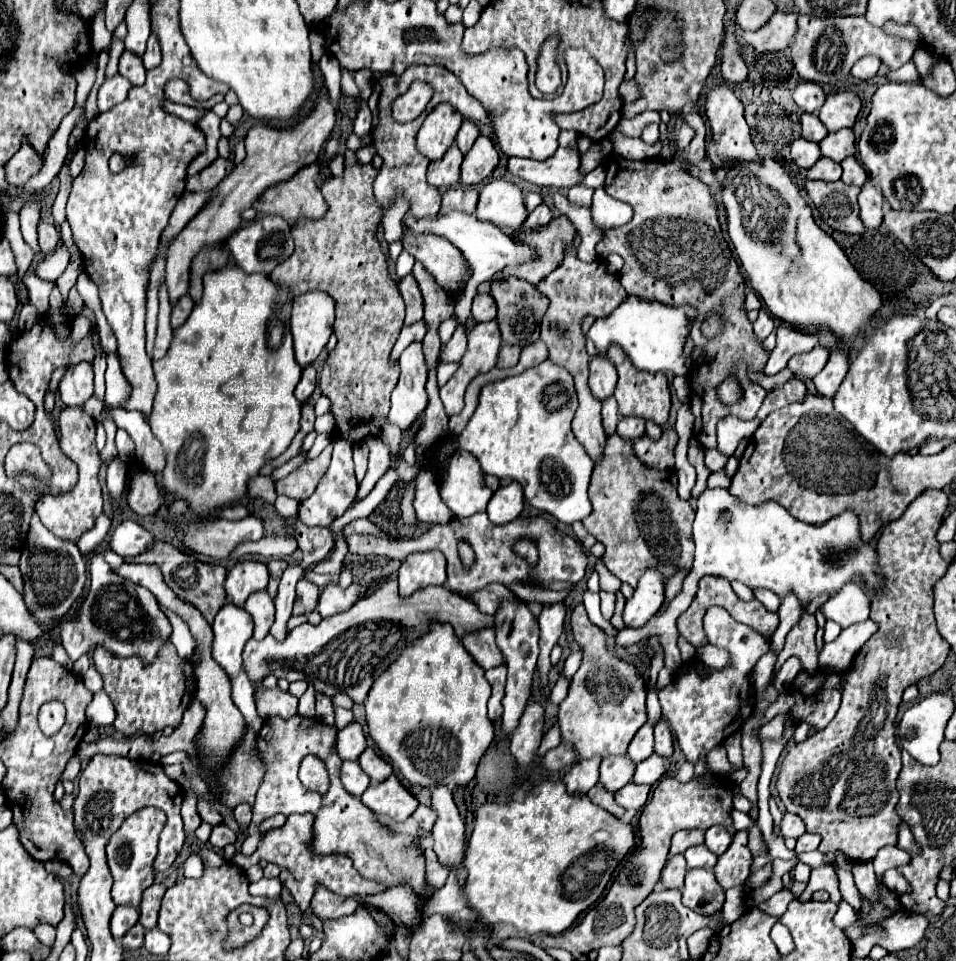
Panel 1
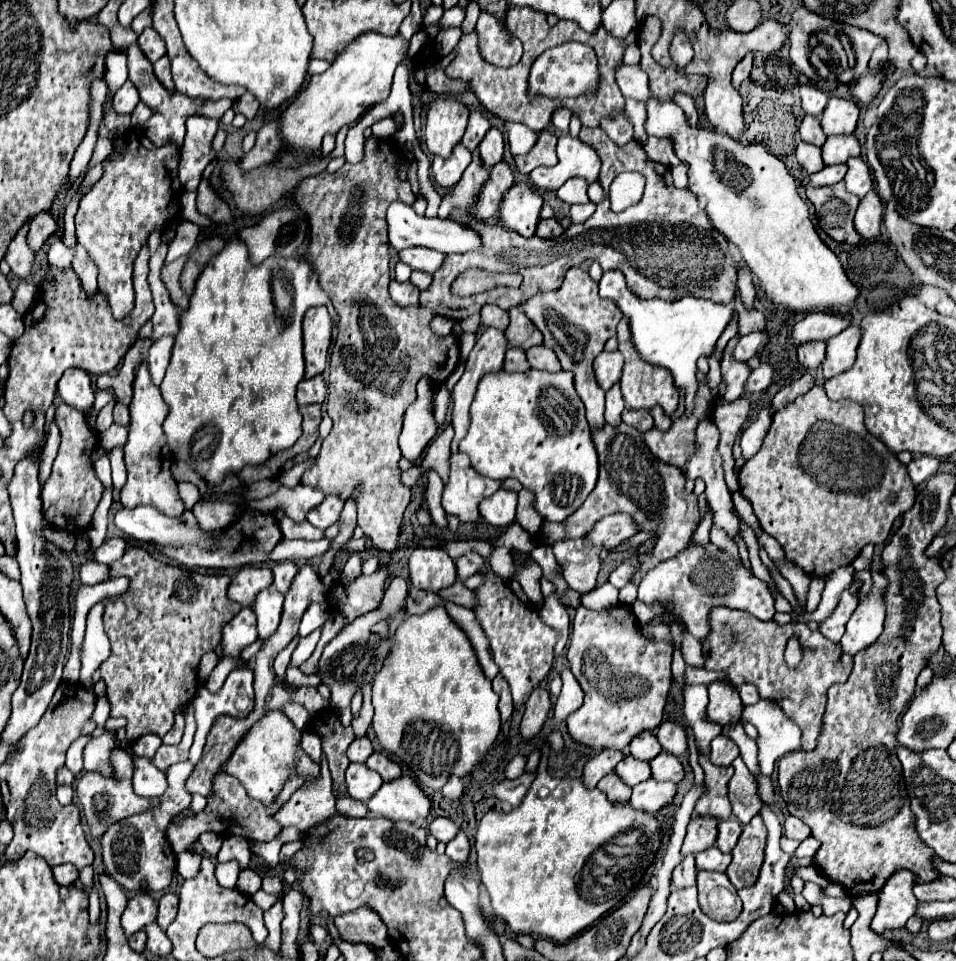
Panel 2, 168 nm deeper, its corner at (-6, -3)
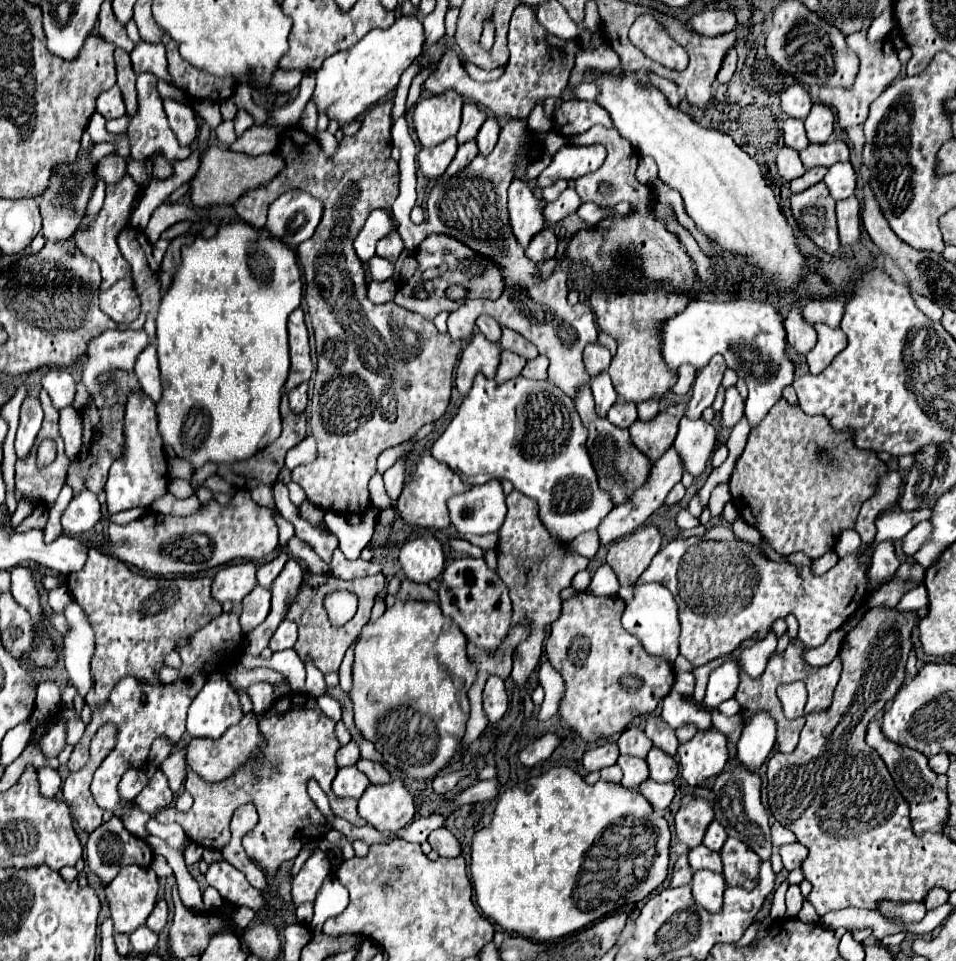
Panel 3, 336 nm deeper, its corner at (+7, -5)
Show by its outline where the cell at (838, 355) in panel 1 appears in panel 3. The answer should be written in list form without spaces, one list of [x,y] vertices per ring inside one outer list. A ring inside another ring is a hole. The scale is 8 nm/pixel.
[[[815,325],[815,331],[817,331],[817,343],[807,353],[809,371],[813,375],[821,373],[833,361],[833,357],[839,351],[843,351],[845,345],[847,345],[847,337],[839,327],[833,329],[833,327],[827,327],[827,325]]]

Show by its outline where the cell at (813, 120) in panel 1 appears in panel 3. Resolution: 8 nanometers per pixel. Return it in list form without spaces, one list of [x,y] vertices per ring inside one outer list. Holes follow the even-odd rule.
[[[787,119],[783,123],[783,141],[787,147],[795,149],[795,151],[801,151],[809,145],[809,139],[805,135],[805,127],[803,127],[803,121],[799,119]]]

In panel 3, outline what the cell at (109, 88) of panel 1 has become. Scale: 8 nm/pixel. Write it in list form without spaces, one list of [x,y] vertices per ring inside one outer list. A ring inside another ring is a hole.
[[[117,85],[103,91],[97,97],[97,113],[101,113],[105,119],[117,119],[117,117],[127,115],[125,103],[123,103],[123,97],[121,97],[121,91]]]

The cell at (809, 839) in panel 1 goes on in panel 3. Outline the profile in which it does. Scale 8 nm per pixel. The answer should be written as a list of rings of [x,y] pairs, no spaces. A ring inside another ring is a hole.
[[[791,843],[791,845],[783,845],[779,847],[779,855],[781,855],[781,861],[783,861],[783,867],[787,871],[793,871],[797,867],[801,867],[801,863],[805,861],[807,857],[807,847],[801,845],[801,843]]]

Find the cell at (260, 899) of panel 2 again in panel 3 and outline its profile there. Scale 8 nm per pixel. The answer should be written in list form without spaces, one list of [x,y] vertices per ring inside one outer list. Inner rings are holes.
[[[239,907],[239,909],[235,911],[233,919],[235,919],[235,923],[237,923],[239,927],[247,929],[247,925],[255,919],[255,911],[251,911],[251,909],[247,909],[247,907]]]

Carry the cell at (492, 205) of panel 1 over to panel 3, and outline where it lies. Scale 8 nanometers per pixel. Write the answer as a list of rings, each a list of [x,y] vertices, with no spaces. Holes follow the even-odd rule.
[[[515,179],[509,187],[509,217],[513,233],[521,247],[527,247],[533,235],[547,229],[547,221],[543,217],[545,201],[537,199],[525,181]]]

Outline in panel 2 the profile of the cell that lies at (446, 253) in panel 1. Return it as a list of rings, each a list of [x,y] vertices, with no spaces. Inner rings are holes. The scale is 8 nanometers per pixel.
[[[410,247],[400,253],[400,259],[404,263],[424,273],[434,273],[436,269],[440,269],[440,265],[444,263],[444,257],[446,257],[444,253],[434,249],[424,249],[424,247]]]

